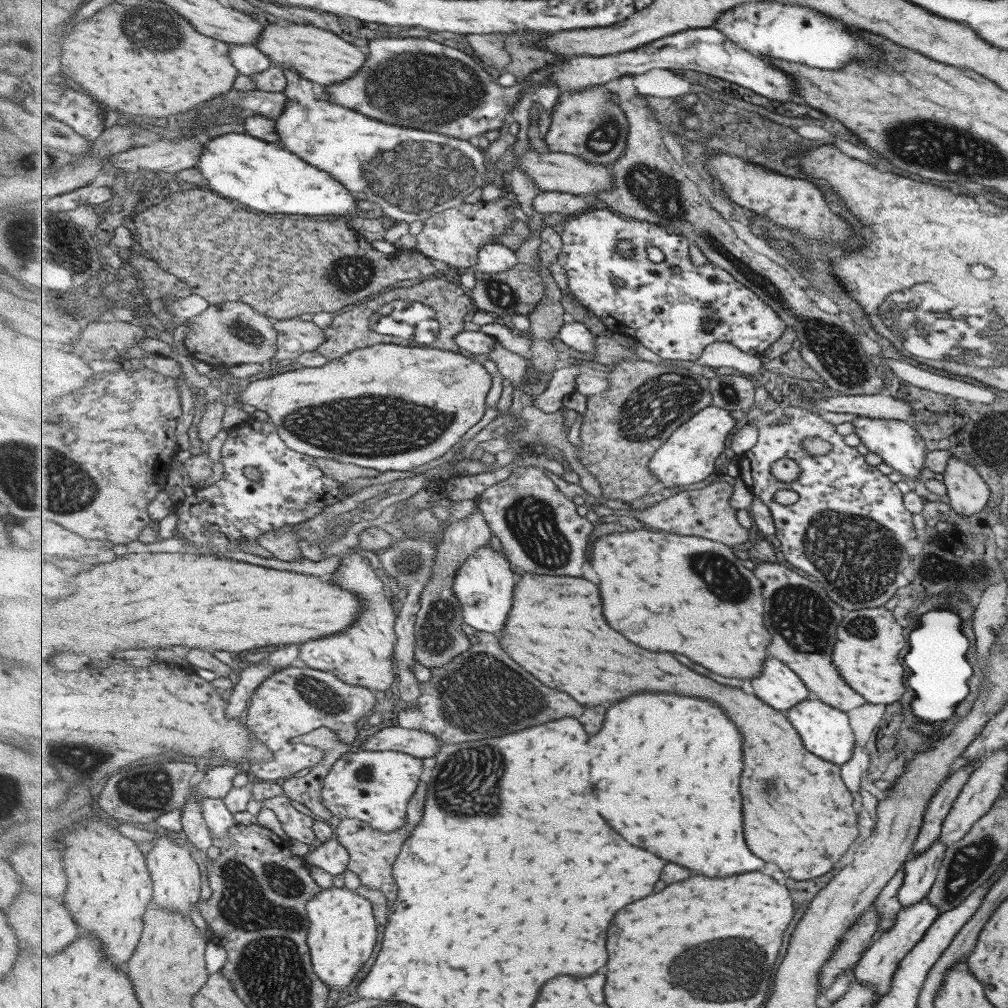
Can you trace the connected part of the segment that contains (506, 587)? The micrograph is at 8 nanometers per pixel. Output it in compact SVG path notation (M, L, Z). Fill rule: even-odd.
M489 544L477 549L477 552L461 566L453 584L453 591L463 605L465 623L477 631L503 636L509 612L513 608L516 577L505 550L496 552Z

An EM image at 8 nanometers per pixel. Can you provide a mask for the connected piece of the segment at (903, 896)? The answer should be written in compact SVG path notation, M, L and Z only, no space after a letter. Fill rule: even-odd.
M935 840L923 854L910 855L902 865L903 883L896 895L900 907L908 908L927 898L937 877L946 847Z

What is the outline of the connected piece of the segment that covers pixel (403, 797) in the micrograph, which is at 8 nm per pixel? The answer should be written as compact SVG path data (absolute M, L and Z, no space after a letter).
M397 751L347 752L335 762L329 776L323 780L323 803L339 819L359 819L381 832L395 832L407 824L407 804L421 783L425 764L419 757Z

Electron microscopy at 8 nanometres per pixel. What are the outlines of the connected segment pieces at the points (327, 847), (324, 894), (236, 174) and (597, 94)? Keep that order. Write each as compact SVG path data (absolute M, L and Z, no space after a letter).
M337 836L329 838L321 846L305 853L308 864L323 869L332 876L339 876L348 870L350 863L349 851L341 844Z
M333 886L323 890L313 901L307 904L307 913L309 913L309 922L311 923L307 944L309 944L311 951L314 970L326 986L329 986L330 990L345 992L355 982L353 976L357 976L363 970L363 966L373 958L373 952L375 952L375 946L377 946L377 936L381 931L377 928L383 928L380 924L377 924L377 916L373 914L373 904L360 896L356 890Z
M226 133L211 140L204 139L203 154L199 158L197 169L209 186L220 192L222 196L240 202L251 210L265 214L298 214L301 217L327 216L328 218L361 215L357 207L357 198L339 179L331 173L315 167L309 161L303 160L297 153L283 148L278 143L271 143L244 133Z
M606 83L597 84L581 91L563 91L560 102L552 113L552 122L545 137L545 143L551 152L564 152L579 155L595 164L611 164L628 147L630 122L621 104L613 101L617 94L609 90Z

